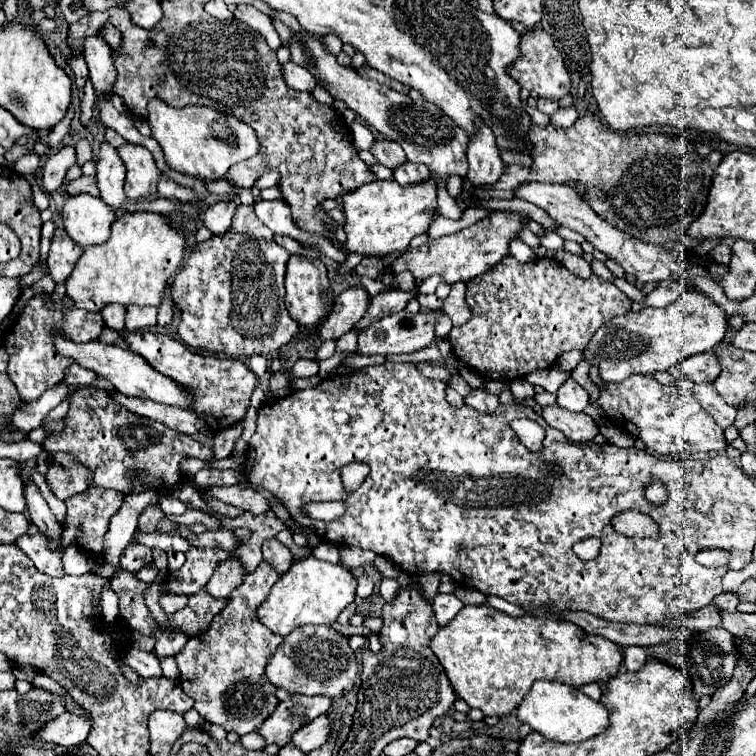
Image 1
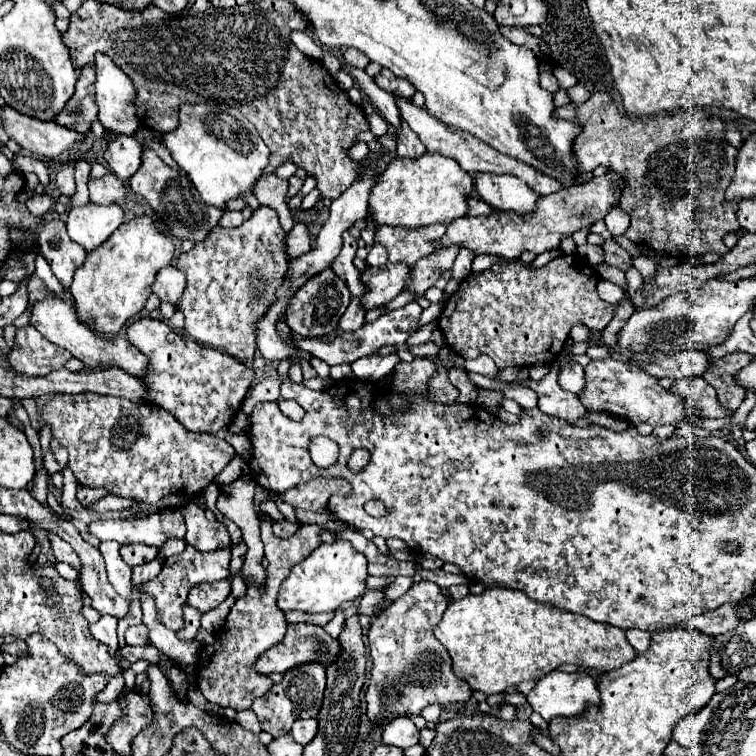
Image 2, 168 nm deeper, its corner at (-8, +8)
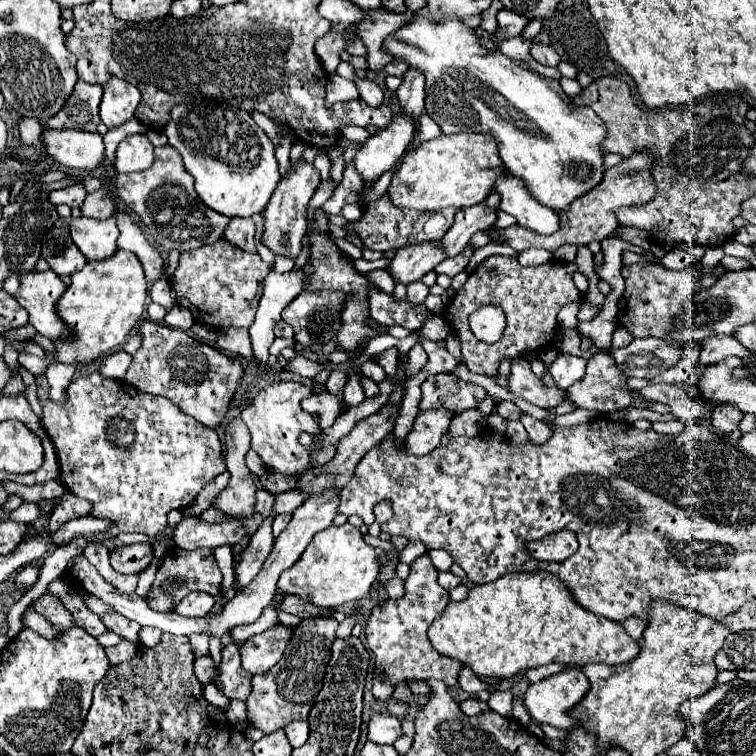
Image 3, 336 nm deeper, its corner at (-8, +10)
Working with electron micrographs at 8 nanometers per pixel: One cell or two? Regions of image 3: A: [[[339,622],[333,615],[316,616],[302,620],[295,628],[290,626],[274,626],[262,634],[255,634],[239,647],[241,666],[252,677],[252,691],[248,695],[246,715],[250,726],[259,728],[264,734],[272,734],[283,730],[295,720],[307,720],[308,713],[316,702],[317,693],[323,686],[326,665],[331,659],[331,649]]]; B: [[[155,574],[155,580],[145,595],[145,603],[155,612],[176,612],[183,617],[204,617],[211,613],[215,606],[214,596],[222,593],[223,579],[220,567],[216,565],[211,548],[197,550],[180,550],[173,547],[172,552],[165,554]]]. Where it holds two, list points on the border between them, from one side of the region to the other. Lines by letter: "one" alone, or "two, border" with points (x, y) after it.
A: two, border (293, 628), (279, 660), (265, 672), (256, 673), (252, 677)
B: two, border (213, 596), (205, 591), (190, 591), (173, 608), (174, 610)

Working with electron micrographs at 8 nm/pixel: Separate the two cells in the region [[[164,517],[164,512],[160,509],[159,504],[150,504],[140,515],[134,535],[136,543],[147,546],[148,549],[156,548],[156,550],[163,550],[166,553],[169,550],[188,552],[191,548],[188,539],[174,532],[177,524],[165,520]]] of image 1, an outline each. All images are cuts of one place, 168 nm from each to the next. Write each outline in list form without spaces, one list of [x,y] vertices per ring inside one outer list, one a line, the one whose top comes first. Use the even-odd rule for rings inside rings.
[[[150,504],[142,515],[137,526],[137,531],[141,532],[173,532],[177,524],[167,521],[164,518],[164,512],[160,509],[159,504]]]
[[[136,531],[134,540],[137,544],[147,546],[148,549],[163,550],[168,552],[169,550],[175,550],[177,552],[186,553],[190,550],[191,545],[188,539],[183,538],[177,532],[141,532]]]

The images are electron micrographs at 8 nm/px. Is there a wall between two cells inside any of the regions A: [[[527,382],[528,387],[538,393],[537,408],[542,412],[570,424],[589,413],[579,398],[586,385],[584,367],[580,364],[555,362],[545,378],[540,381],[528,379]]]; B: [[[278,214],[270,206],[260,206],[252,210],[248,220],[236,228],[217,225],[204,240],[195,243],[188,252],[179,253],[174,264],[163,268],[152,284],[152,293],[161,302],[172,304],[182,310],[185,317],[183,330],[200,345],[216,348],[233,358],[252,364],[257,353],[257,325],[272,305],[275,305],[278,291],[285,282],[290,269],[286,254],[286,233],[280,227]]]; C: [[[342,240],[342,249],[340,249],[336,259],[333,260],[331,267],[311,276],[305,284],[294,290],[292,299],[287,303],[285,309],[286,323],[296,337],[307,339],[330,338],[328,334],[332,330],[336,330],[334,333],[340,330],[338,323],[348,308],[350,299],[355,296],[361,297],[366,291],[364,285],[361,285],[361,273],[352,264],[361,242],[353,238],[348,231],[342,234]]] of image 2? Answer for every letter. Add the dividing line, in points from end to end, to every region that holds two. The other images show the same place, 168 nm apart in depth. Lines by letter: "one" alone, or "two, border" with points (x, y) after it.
A: two, border (560, 364), (558, 372), (559, 385), (568, 392), (578, 395)
B: two, border (174, 264), (186, 280), (182, 297), (176, 304), (177, 306)
C: two, border (331, 266), (333, 272), (344, 283), (352, 296)

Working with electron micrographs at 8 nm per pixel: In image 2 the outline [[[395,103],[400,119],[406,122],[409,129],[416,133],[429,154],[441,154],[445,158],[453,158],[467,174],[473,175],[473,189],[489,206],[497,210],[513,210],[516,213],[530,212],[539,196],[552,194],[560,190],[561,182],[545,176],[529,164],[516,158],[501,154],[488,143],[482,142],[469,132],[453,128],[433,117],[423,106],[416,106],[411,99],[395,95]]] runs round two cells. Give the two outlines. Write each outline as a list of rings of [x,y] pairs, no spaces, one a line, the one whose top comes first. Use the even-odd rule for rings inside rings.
[[[395,95],[395,103],[399,110],[401,121],[406,122],[409,129],[412,129],[413,133],[416,133],[417,138],[427,148],[427,153],[441,154],[445,158],[453,158],[467,174],[476,175],[478,172],[488,172],[515,176],[520,181],[524,181],[529,186],[529,189],[532,189],[539,196],[552,194],[560,190],[562,186],[561,182],[545,176],[544,173],[536,170],[536,168],[508,156],[508,154],[501,154],[498,150],[492,149],[492,146],[488,146],[488,143],[482,142],[482,140],[476,138],[476,136],[472,136],[469,132],[444,124],[444,122],[428,113],[425,105],[421,107],[416,106],[412,103],[411,99],[399,95]]]
[[[478,172],[473,175],[473,189],[489,206],[516,213],[530,212],[539,198],[524,181],[507,174]]]

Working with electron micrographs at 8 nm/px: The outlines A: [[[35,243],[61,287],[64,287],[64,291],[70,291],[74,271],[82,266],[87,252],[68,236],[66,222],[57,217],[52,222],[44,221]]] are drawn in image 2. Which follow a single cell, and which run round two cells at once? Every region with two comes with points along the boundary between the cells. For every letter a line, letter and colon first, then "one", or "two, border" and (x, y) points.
A: one

